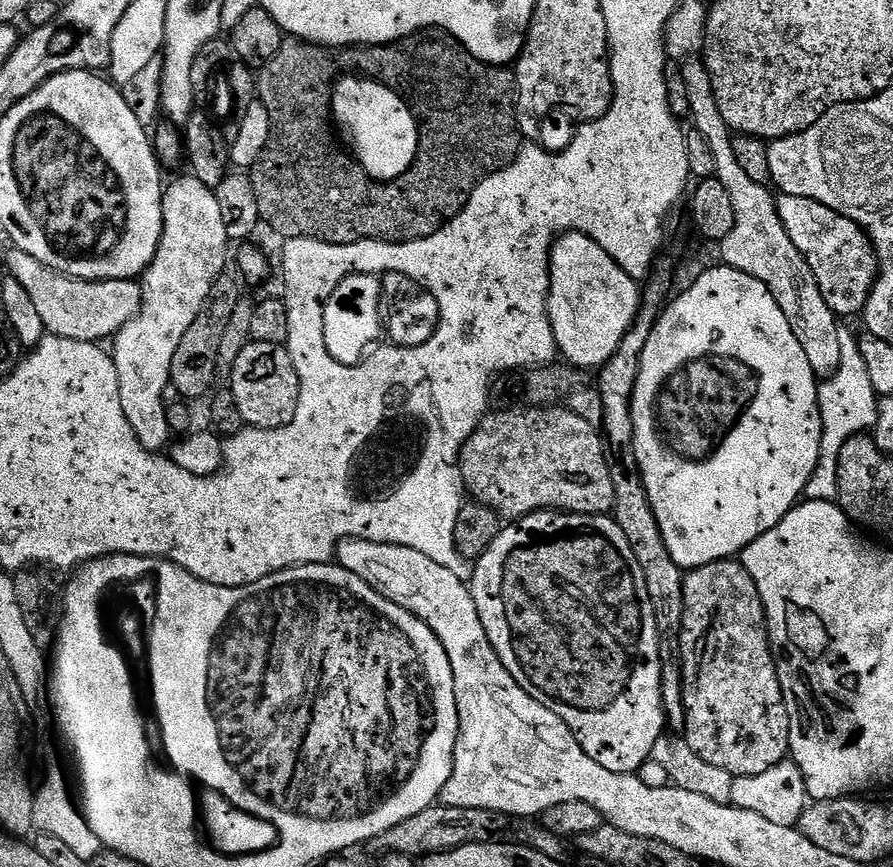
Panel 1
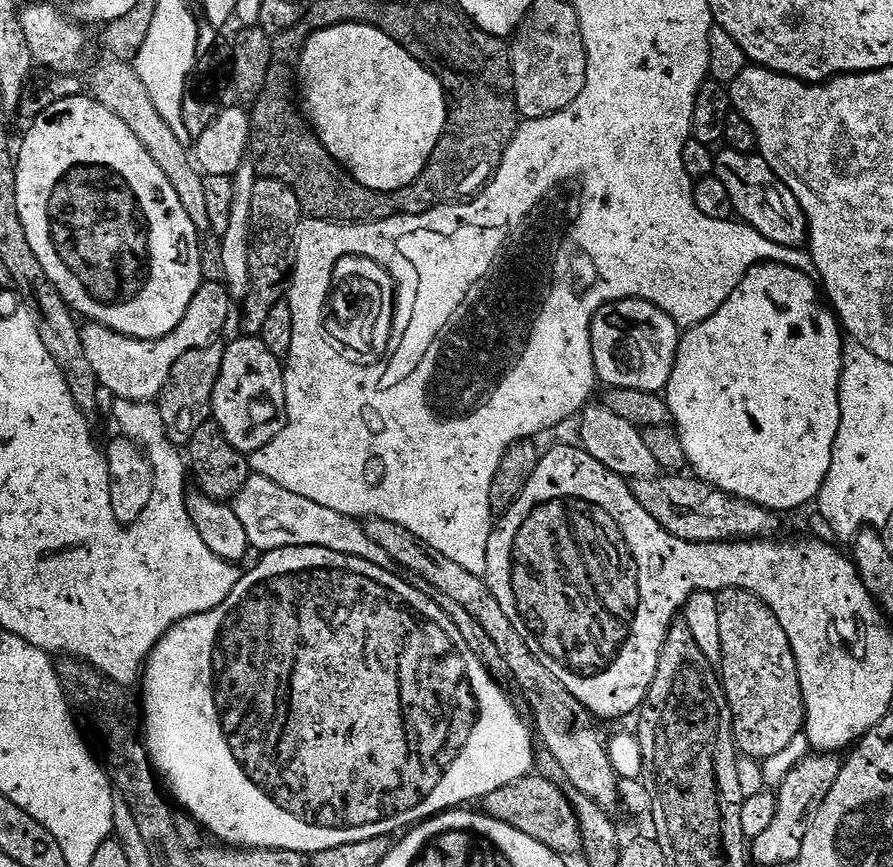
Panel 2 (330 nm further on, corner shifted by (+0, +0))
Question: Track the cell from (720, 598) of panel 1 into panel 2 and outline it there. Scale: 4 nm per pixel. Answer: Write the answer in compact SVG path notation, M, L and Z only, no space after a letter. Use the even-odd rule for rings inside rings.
M728 588L716 601L722 630L718 675L732 711L736 747L745 757L762 762L804 731L804 695L794 650L782 622L754 594Z

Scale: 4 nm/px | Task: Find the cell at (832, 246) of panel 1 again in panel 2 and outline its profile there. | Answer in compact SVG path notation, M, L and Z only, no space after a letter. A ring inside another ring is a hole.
M717 151L716 171L714 175L726 186L730 194L732 211L743 223L749 224L762 238L770 242L778 242L778 246L801 247L808 239L808 219L804 217L802 206L798 206L798 198L778 179L774 170L764 157L759 154Z

